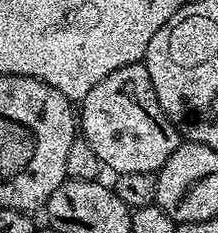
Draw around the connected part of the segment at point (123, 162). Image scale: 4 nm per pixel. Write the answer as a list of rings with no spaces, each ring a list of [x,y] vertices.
[[[145,62],[124,65],[116,73],[108,73],[104,81],[99,81],[88,94],[80,100],[80,135],[92,145],[96,157],[104,161],[107,172],[114,175],[124,173],[148,173],[153,175],[172,157],[180,142],[176,125],[168,121],[168,113],[160,109],[156,89],[152,89],[152,77],[148,77]]]

